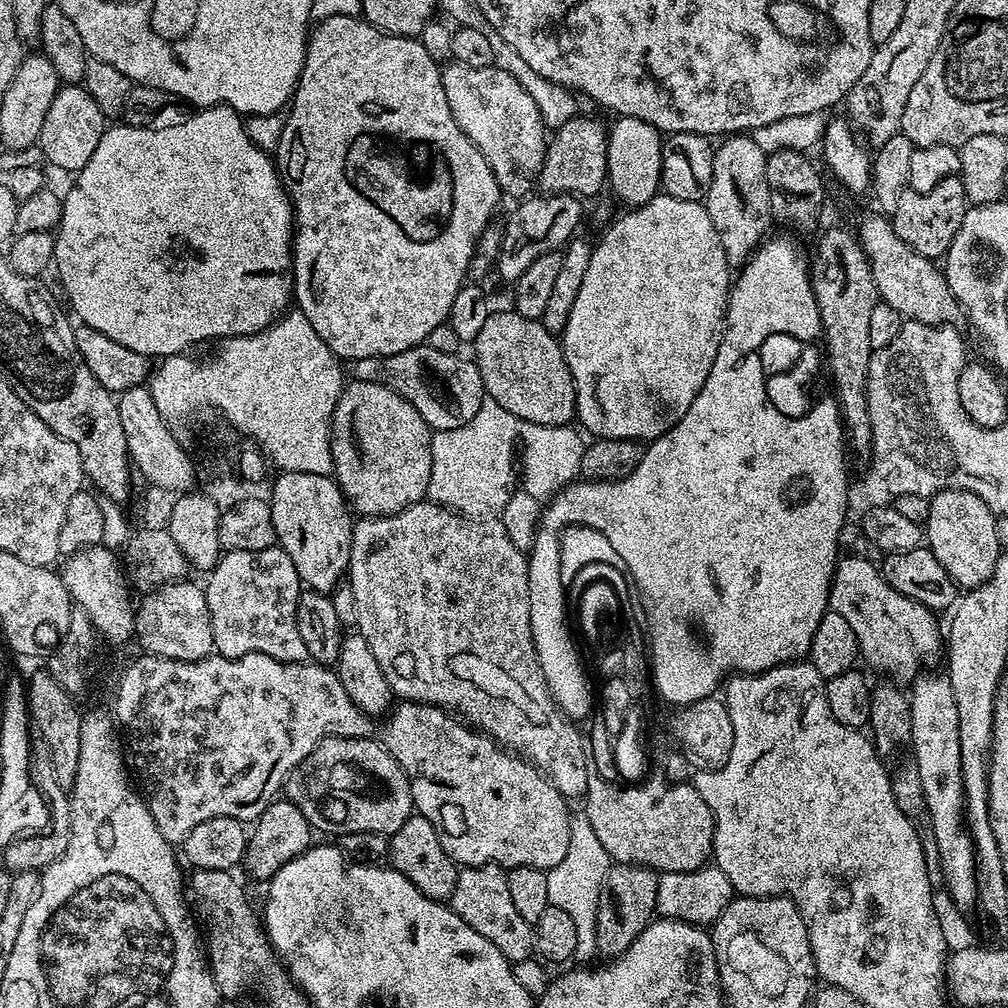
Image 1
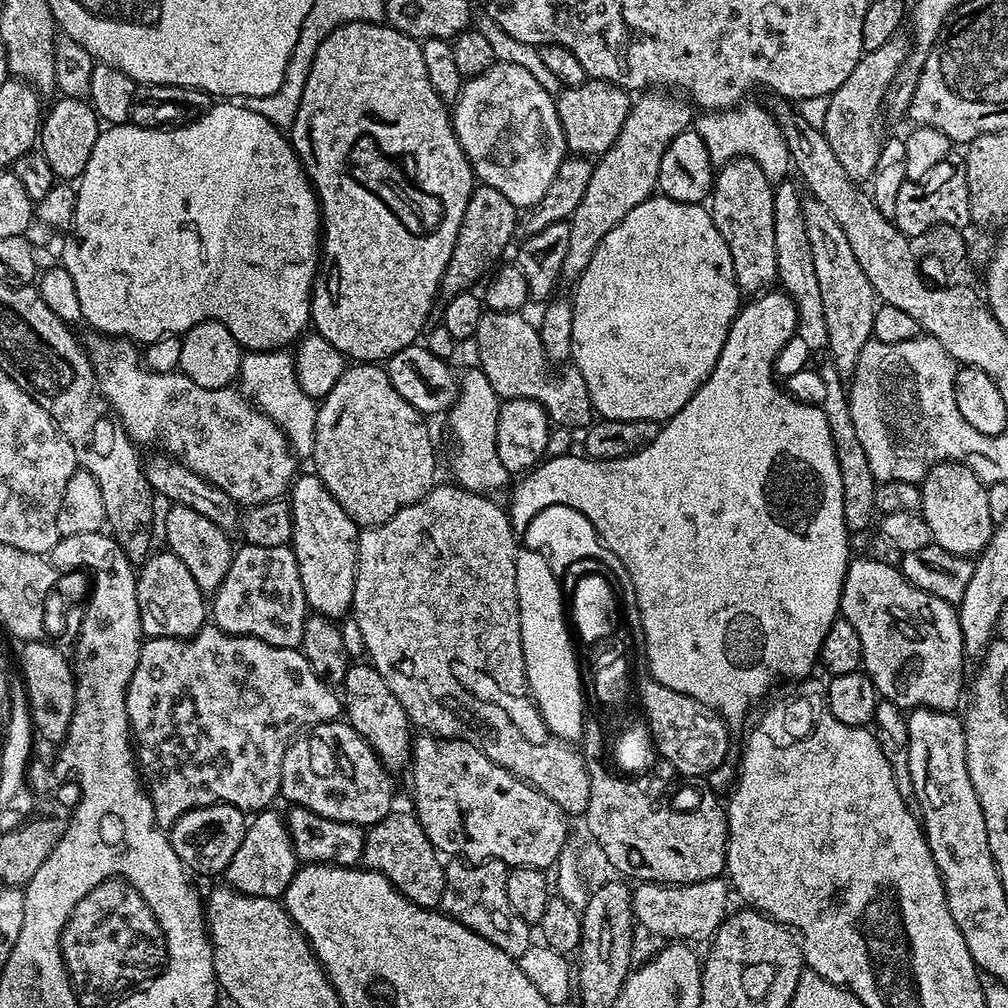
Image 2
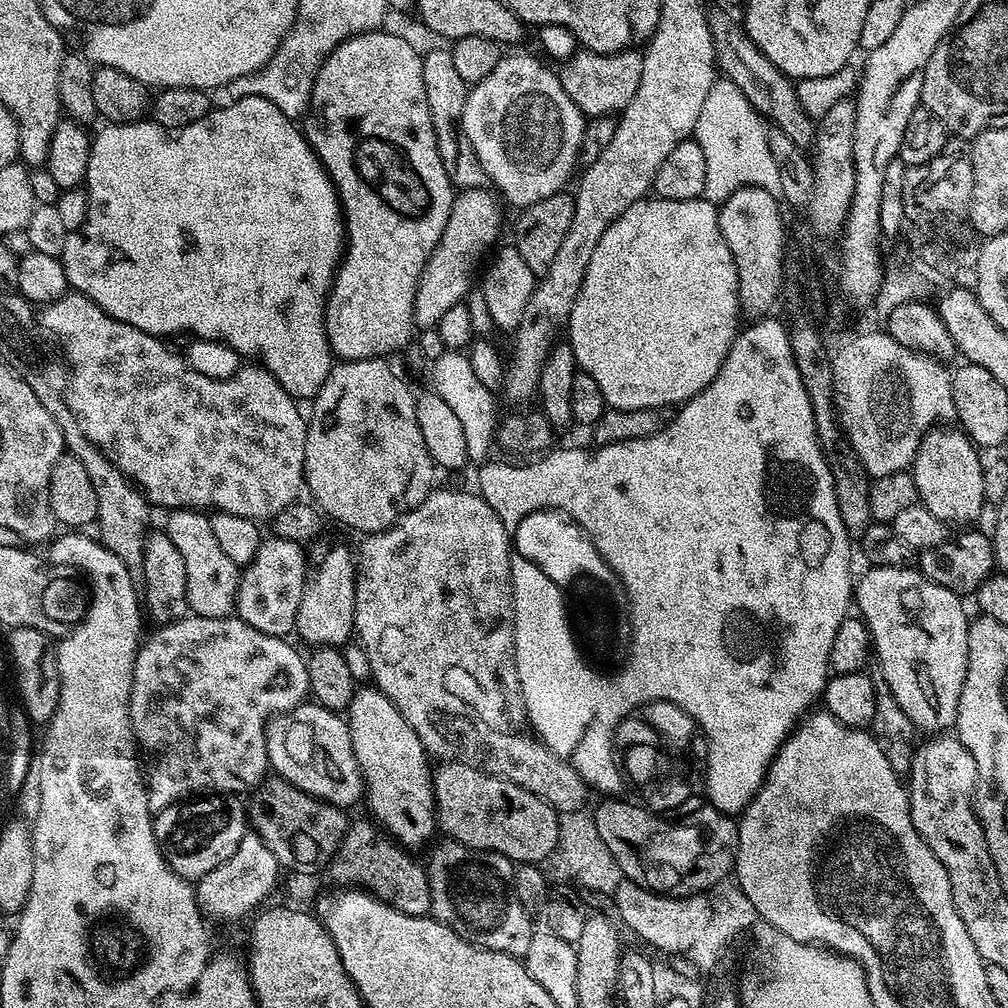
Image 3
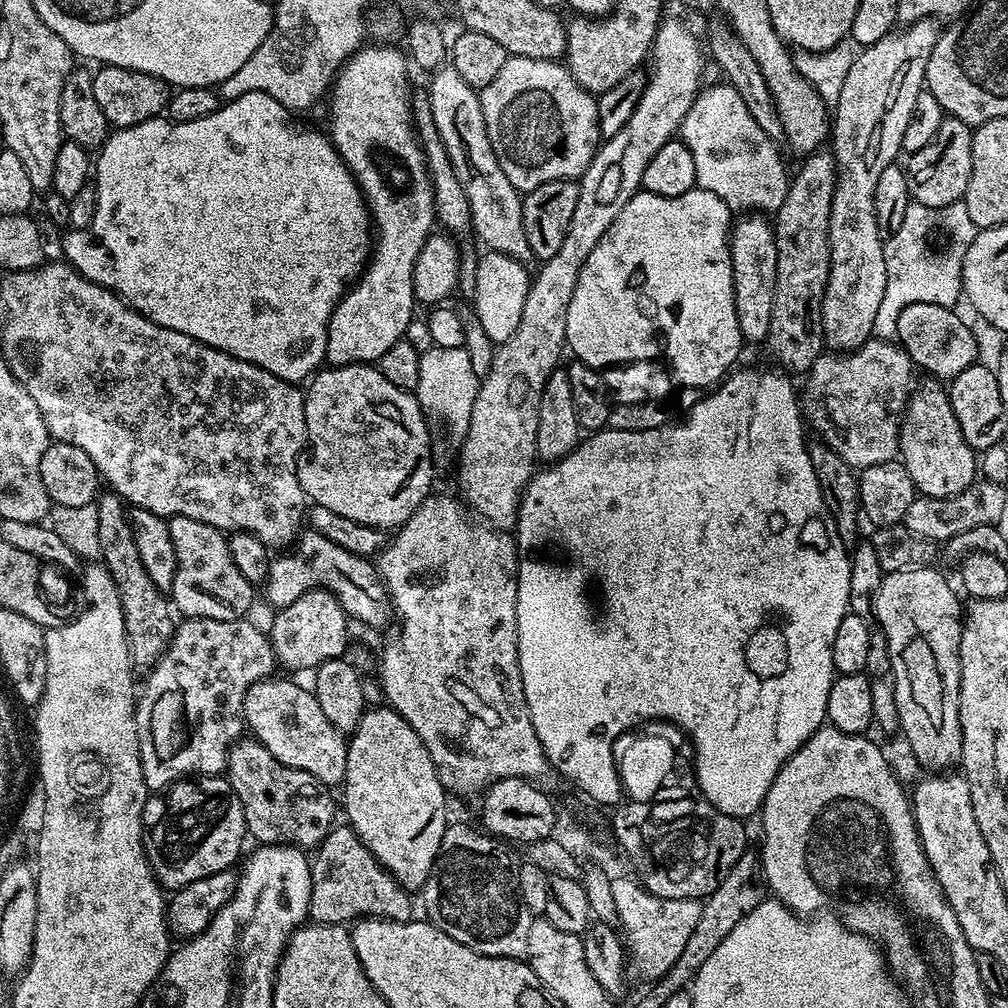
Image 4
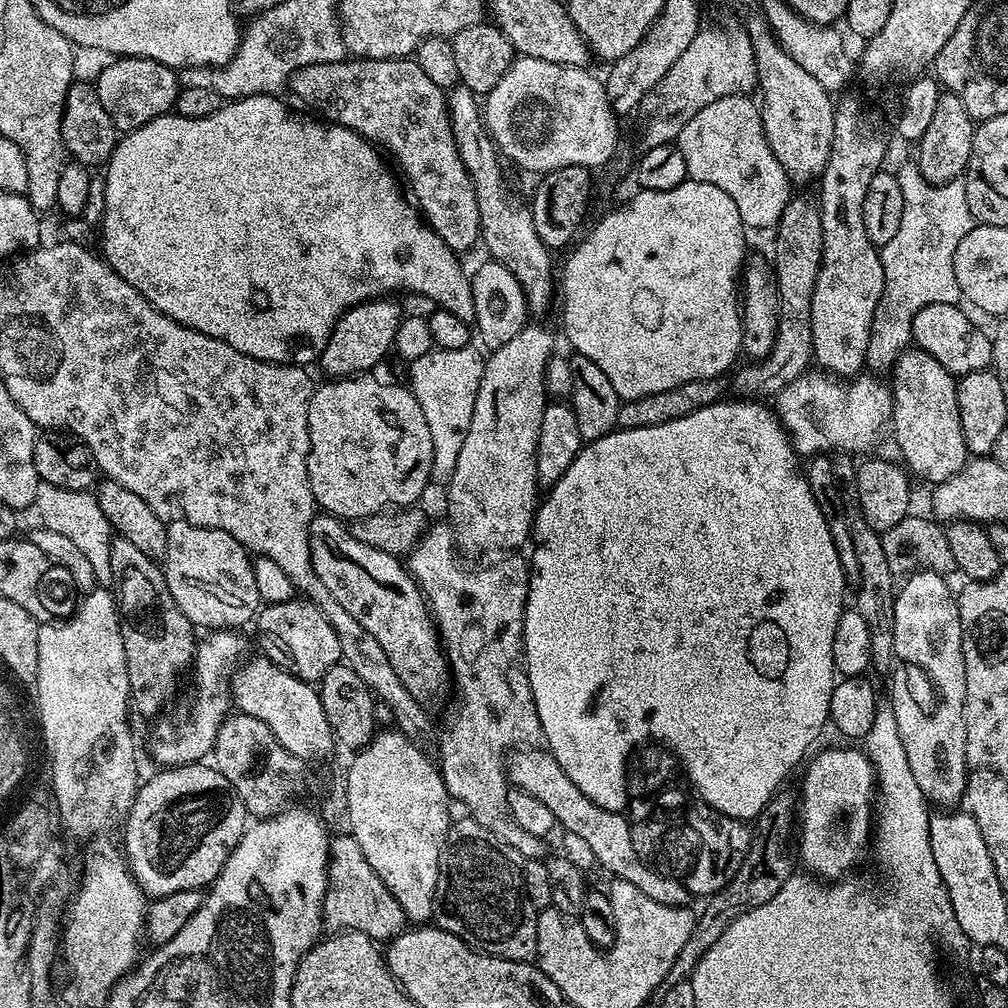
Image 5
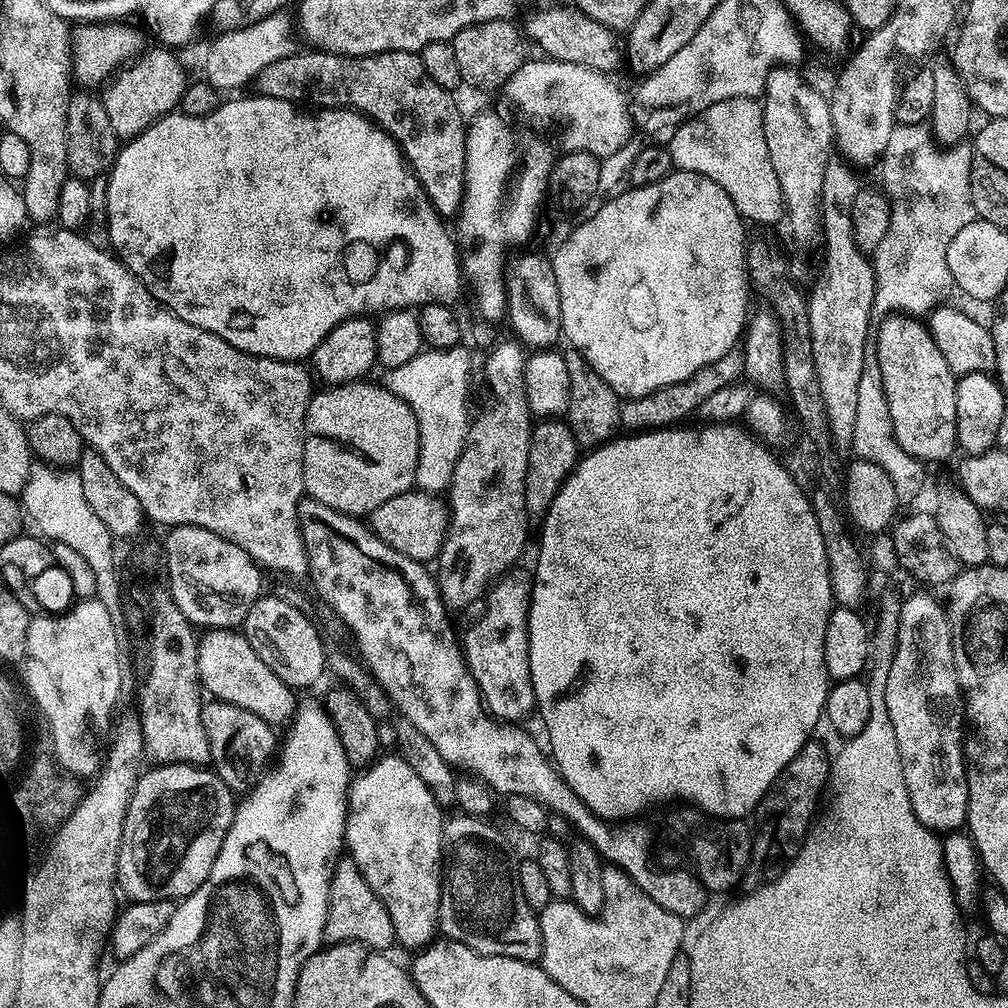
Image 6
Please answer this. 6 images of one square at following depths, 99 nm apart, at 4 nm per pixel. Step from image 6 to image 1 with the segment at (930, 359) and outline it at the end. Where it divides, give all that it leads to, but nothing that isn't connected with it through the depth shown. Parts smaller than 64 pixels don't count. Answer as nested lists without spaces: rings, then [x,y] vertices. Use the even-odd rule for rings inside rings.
[[[948,488],[931,497],[928,505],[926,544],[934,558],[946,566],[953,580],[961,589],[971,590],[984,584],[994,574],[994,566],[1000,560],[998,533],[995,529],[997,515],[991,512],[973,492]]]

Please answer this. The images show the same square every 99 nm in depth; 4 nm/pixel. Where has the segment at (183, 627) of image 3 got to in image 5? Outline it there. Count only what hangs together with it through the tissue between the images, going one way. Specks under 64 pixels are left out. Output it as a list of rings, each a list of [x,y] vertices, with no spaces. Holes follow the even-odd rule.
[[[212,630],[205,635],[208,636],[205,640],[203,637],[197,643],[196,655],[192,657],[190,665],[193,700],[188,708],[188,716],[182,717],[180,721],[162,718],[156,722],[158,724],[156,737],[152,740],[152,756],[156,760],[161,760],[161,765],[175,766],[200,762],[213,751],[221,717],[230,708],[232,674],[240,667],[246,656],[244,640],[240,634],[236,630]]]

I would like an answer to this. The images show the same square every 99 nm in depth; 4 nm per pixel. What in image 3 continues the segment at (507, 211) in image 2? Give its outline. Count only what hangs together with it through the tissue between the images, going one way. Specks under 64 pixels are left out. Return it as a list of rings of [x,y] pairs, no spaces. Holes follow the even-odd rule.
[[[485,187],[461,189],[453,197],[442,238],[427,259],[419,278],[419,288],[415,291],[412,318],[417,329],[435,328],[443,315],[451,307],[463,303],[473,289],[472,280],[478,264],[502,228],[502,212],[497,201],[499,199]]]

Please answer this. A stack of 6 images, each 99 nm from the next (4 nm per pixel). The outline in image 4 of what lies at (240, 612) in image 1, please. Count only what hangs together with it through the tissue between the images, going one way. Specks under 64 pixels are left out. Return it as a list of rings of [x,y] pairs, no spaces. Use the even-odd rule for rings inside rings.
[[[311,530],[299,537],[299,548],[301,560],[269,563],[266,587],[268,586],[268,600],[273,604],[273,609],[290,606],[290,602],[298,599],[305,590],[319,586],[336,597],[336,601],[353,621],[361,620],[372,628],[380,628],[388,619],[393,619],[394,609],[388,589],[380,578],[377,565],[371,559],[355,556],[350,550],[344,550],[326,536]]]

